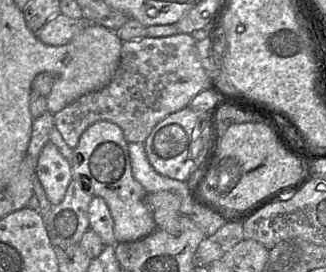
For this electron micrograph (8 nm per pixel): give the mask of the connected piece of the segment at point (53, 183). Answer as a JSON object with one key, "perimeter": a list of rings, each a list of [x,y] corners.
{"perimeter":[[[50,141],[40,152],[36,173],[51,205],[58,205],[72,180],[72,169],[68,160]]]}

